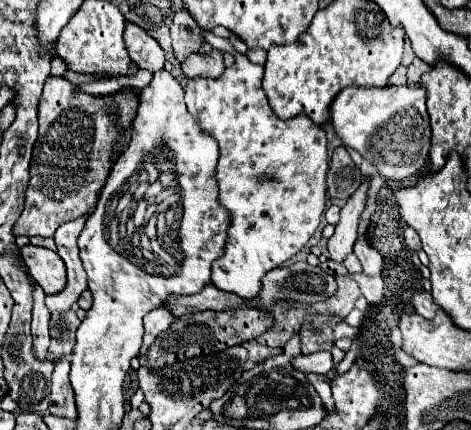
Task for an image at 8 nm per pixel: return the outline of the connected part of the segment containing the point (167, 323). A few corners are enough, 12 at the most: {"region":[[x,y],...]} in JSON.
{"region":[[165,305],[143,317],[145,339],[139,355],[161,331],[169,329],[177,317]]}

